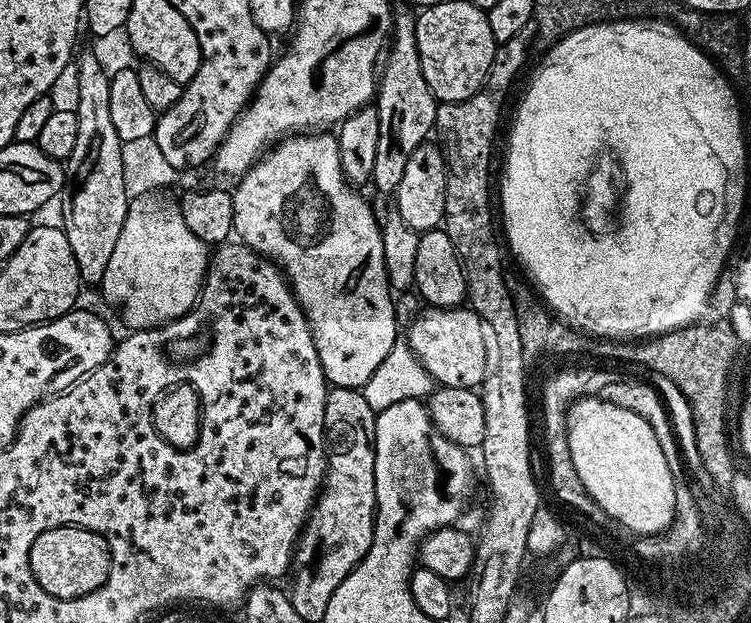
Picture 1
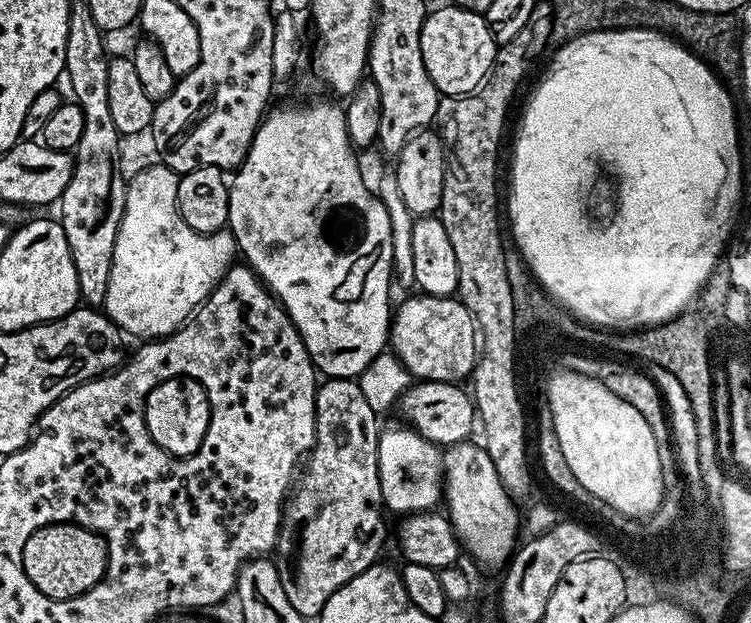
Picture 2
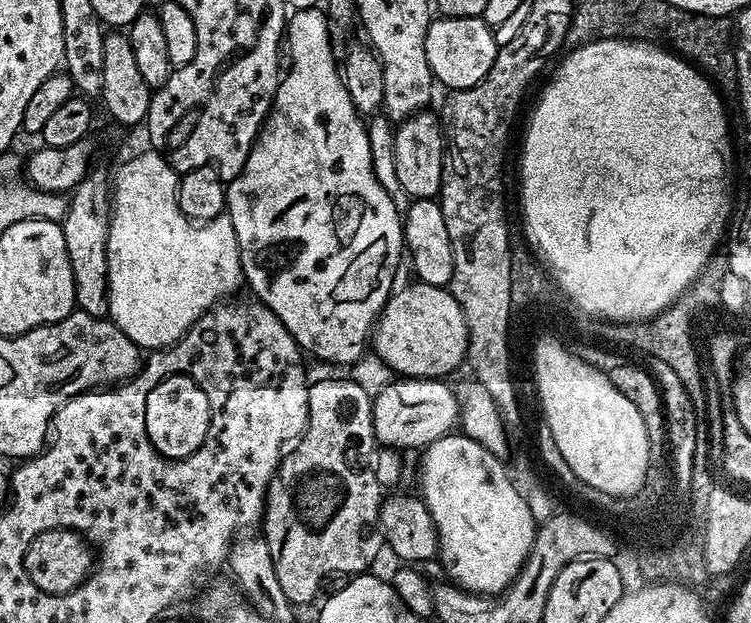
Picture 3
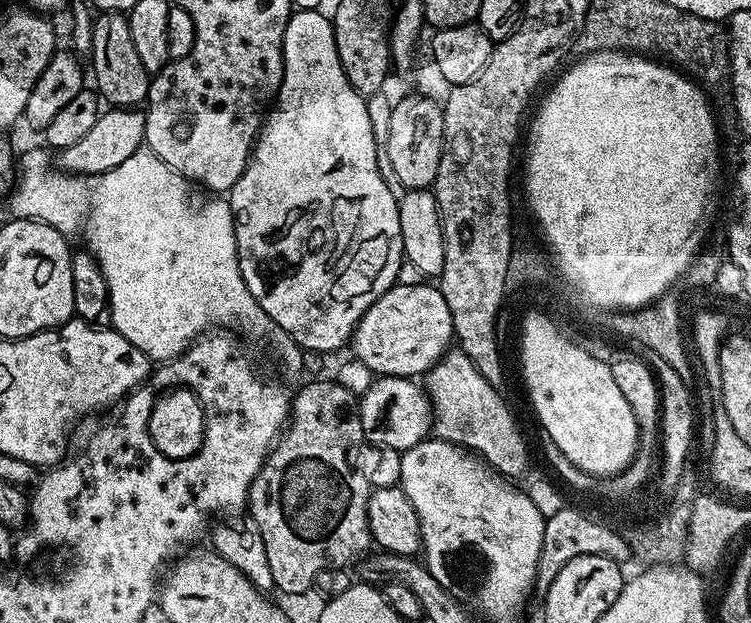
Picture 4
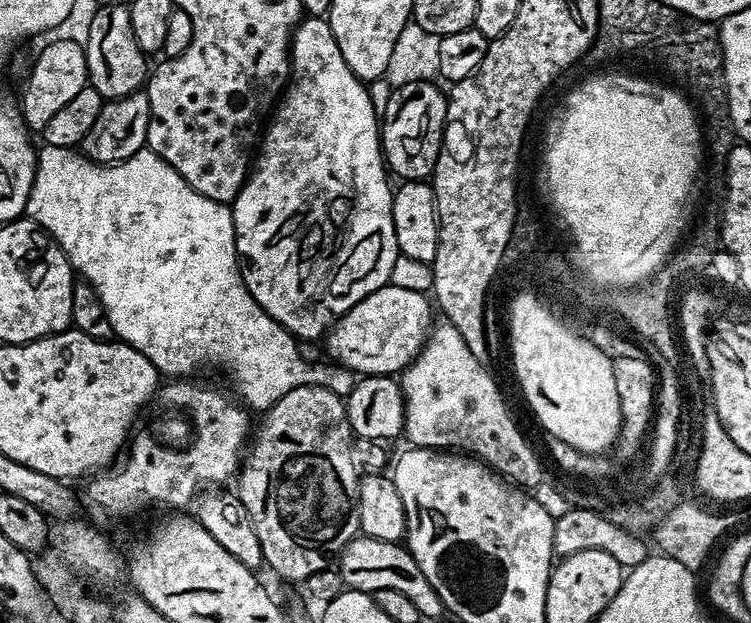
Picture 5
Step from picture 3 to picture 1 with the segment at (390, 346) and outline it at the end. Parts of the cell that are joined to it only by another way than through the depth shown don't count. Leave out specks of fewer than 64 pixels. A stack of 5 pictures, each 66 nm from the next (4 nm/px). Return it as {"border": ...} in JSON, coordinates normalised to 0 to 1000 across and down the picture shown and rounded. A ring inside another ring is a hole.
{"border":[[[570,491],[563,498],[566,501],[545,523],[543,539],[541,539],[541,551],[551,562],[551,568],[562,581],[562,587],[575,602],[577,612],[582,618],[594,623],[638,624],[652,597],[652,578],[650,584],[652,546],[647,538],[644,515],[640,514],[638,504],[630,501],[627,493],[623,491],[610,494],[578,494]]]}

